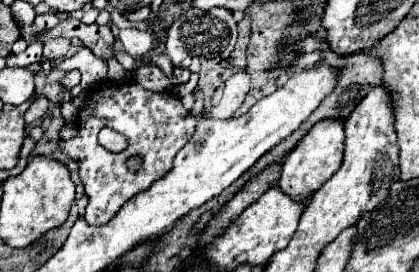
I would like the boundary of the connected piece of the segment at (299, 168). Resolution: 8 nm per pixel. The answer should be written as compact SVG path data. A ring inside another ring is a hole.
M333 119L319 121L283 161L279 189L293 201L307 205L311 201L311 195L335 175L335 171L341 167L341 161L343 161L343 123Z

